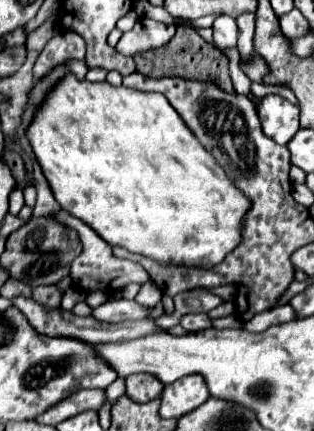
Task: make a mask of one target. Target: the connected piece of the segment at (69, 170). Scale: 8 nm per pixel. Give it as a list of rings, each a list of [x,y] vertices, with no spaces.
[[[69,73],[45,99],[27,137],[59,205],[87,223],[111,247],[125,247],[161,265],[203,269],[221,263],[241,243],[243,217],[251,209],[249,197],[229,181],[223,167],[159,93],[113,87],[107,81],[77,81]]]

